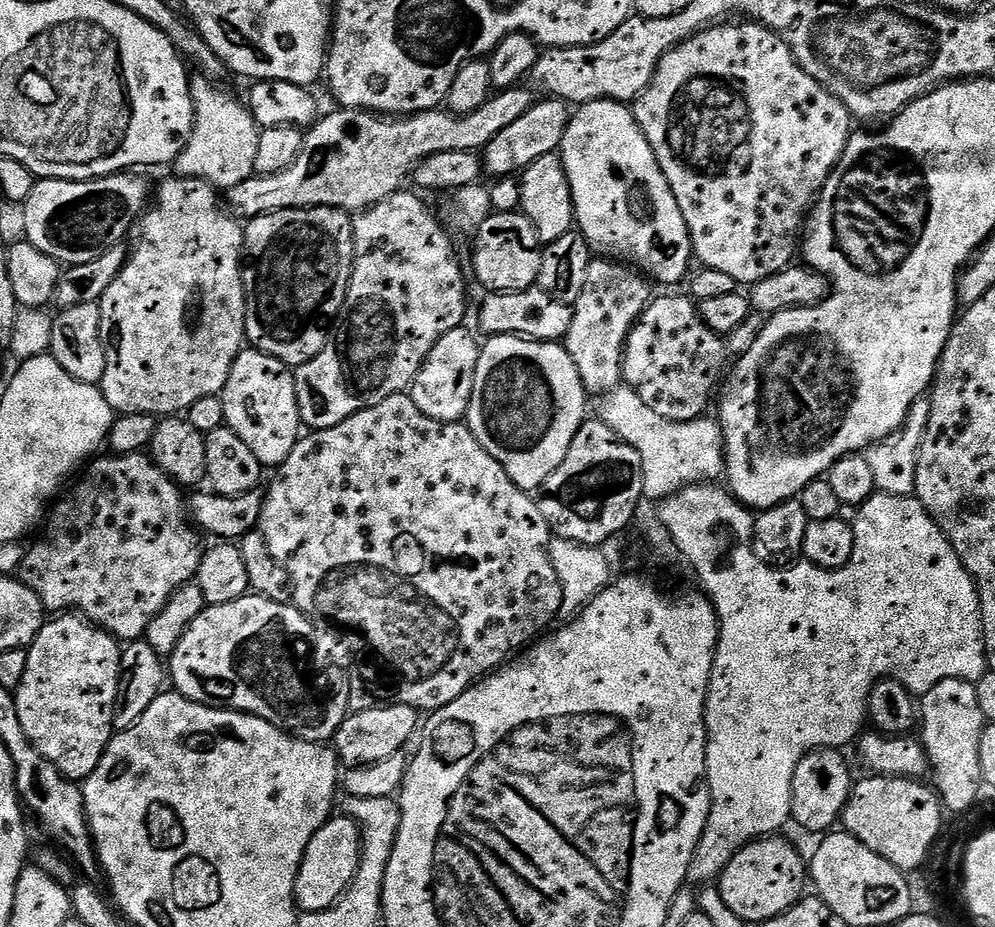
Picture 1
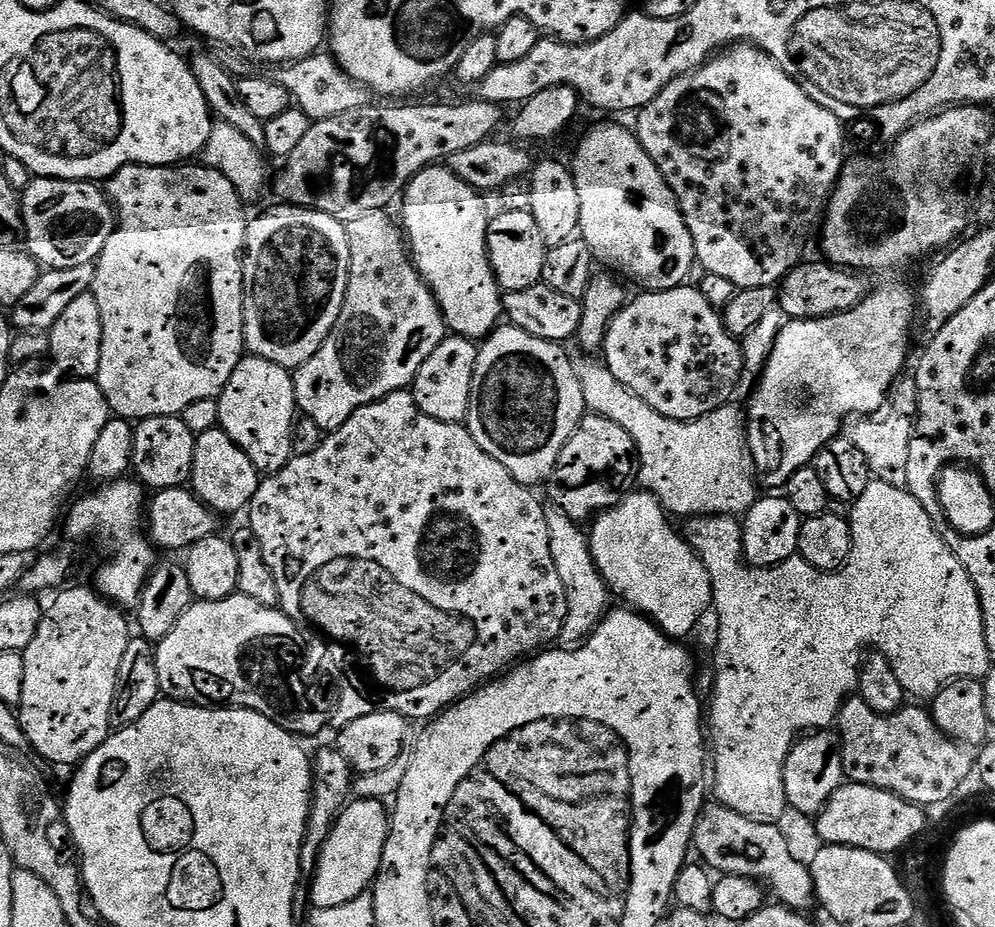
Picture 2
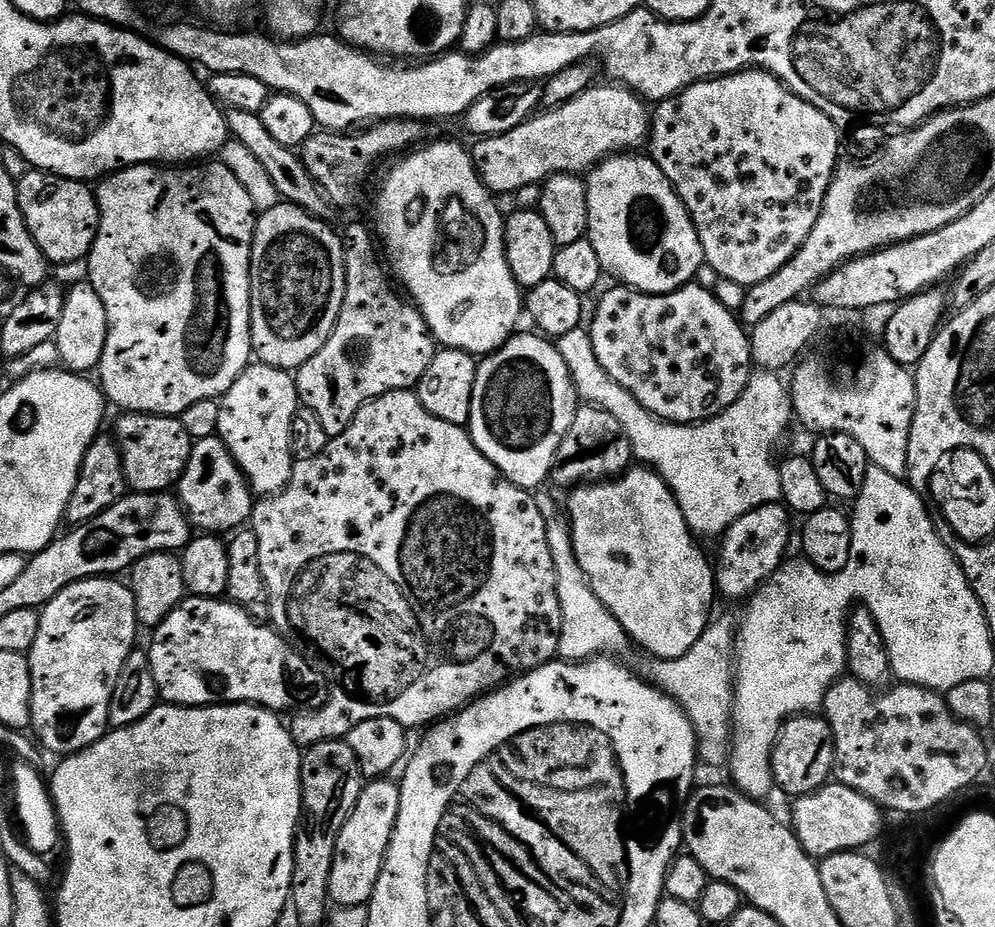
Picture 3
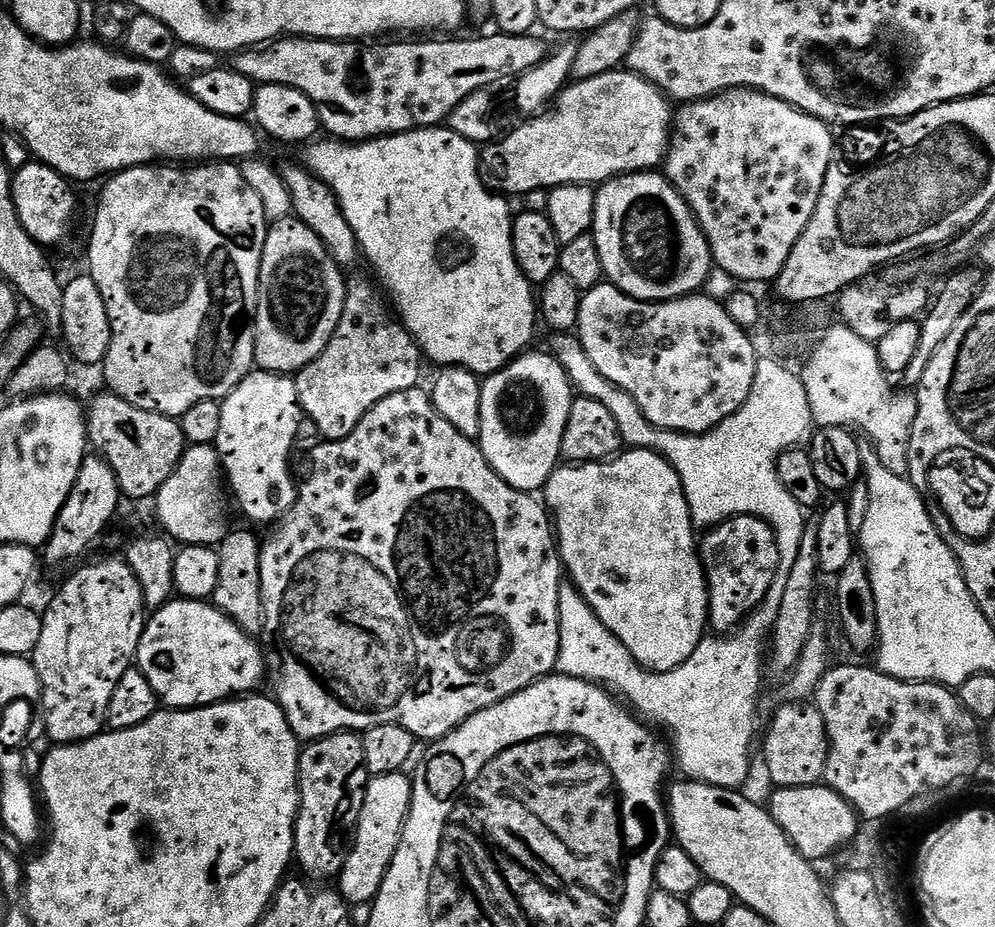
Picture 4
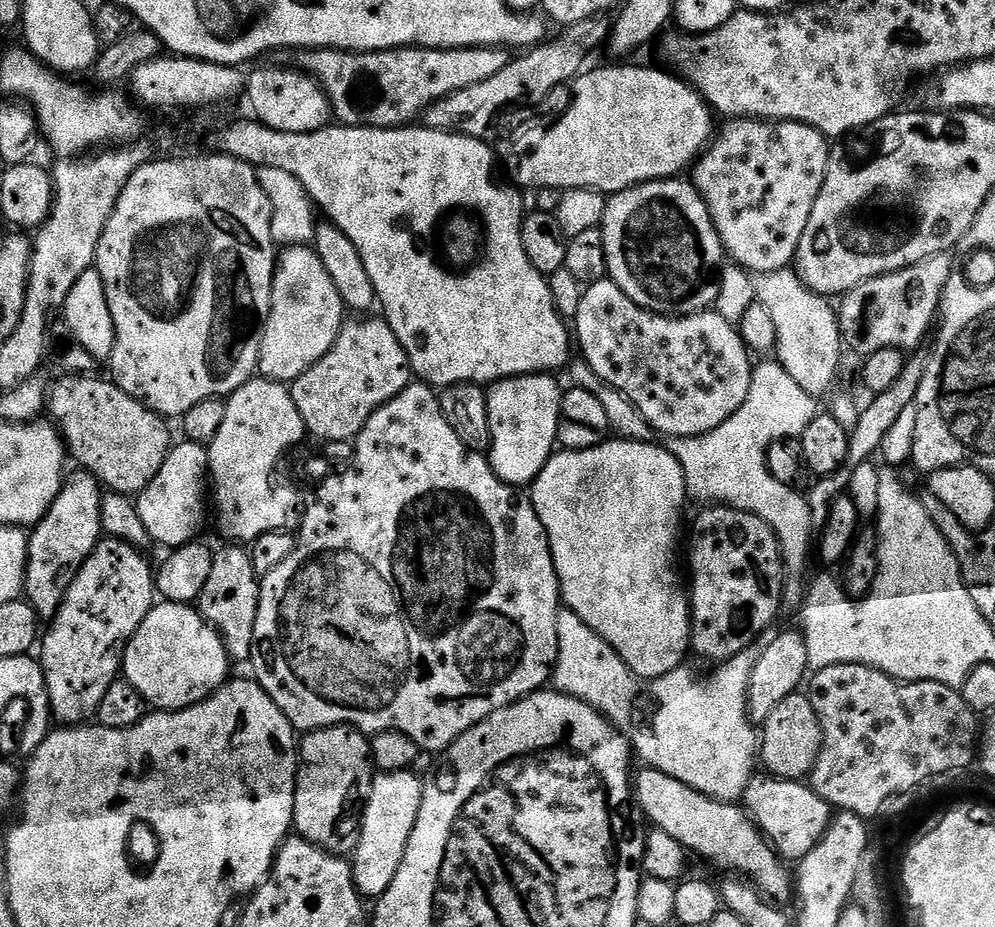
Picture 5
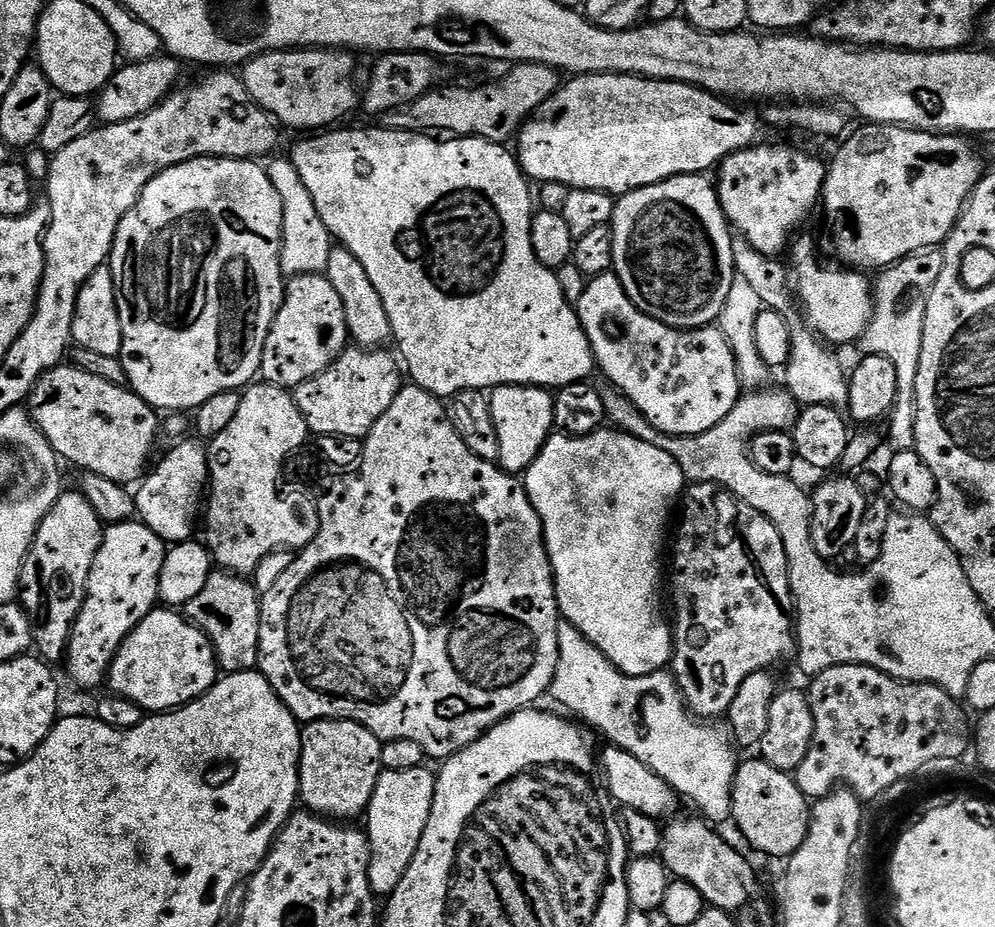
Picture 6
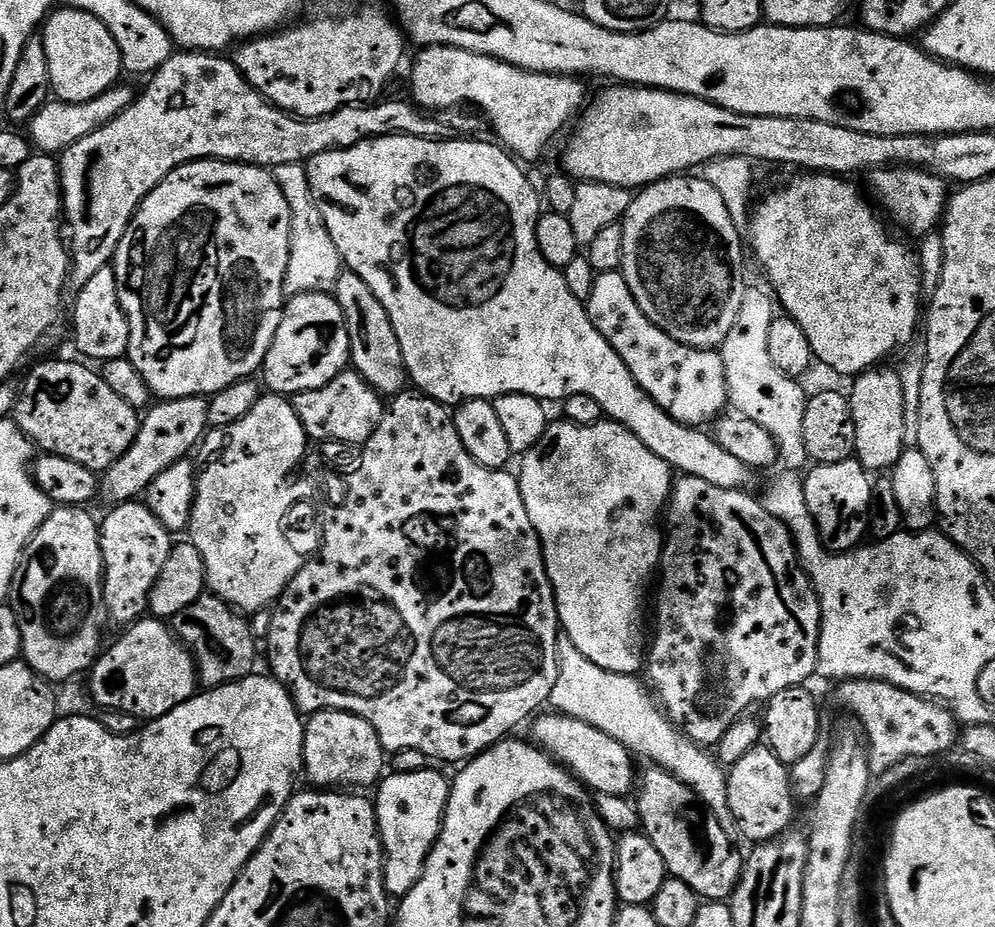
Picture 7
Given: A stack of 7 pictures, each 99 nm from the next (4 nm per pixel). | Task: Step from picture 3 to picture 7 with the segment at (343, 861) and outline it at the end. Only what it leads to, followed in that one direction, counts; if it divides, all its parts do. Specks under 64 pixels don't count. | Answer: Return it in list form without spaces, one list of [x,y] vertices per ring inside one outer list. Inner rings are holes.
[[[427,767],[410,774],[392,772],[385,775],[375,789],[376,817],[384,847],[384,891],[392,898],[403,898],[410,890],[414,890],[414,886],[422,878],[422,870],[426,866],[430,850],[440,837],[440,828],[444,824],[444,811],[448,805],[450,780],[442,773],[432,771],[431,767]]]

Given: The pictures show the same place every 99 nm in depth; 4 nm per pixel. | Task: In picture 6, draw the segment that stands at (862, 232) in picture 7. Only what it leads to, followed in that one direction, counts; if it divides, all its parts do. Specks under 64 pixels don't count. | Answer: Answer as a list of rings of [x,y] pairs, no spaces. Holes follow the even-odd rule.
[[[802,236],[791,245],[792,262],[790,261],[790,264],[794,269],[794,288],[798,293],[799,303],[801,305],[804,303],[803,315],[820,340],[832,346],[835,346],[834,344],[855,345],[871,321],[873,281],[871,279],[868,281],[863,271],[849,270],[836,262],[820,264],[815,242],[808,236]]]

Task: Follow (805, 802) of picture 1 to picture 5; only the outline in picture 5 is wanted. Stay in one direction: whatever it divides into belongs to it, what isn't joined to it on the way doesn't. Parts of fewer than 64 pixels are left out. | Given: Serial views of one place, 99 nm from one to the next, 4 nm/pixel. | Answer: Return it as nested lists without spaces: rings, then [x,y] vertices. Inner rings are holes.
[[[797,694],[785,698],[771,712],[770,718],[766,718],[758,740],[758,756],[762,761],[763,771],[775,776],[777,780],[803,781],[811,777],[821,746],[822,726],[818,722],[818,714],[814,714],[814,706],[807,695]]]

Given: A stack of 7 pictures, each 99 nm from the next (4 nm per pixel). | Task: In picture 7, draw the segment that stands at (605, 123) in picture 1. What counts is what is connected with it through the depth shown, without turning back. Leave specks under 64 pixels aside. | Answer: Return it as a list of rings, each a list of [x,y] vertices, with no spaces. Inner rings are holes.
[[[673,174],[667,180],[647,185],[633,195],[632,205],[626,210],[622,221],[620,271],[623,272],[626,286],[630,286],[630,294],[634,294],[642,314],[646,314],[646,318],[650,318],[650,322],[654,322],[654,326],[658,326],[666,334],[670,334],[670,338],[674,338],[691,348],[716,350],[723,344],[726,334],[730,334],[730,329],[734,326],[734,318],[738,318],[738,309],[742,306],[742,294],[746,287],[746,281],[744,281],[744,248],[740,242],[742,242],[742,236],[734,230],[734,225],[730,222],[729,211],[726,210],[726,205],[722,202],[722,197],[718,191],[710,186],[710,182],[696,174]]]

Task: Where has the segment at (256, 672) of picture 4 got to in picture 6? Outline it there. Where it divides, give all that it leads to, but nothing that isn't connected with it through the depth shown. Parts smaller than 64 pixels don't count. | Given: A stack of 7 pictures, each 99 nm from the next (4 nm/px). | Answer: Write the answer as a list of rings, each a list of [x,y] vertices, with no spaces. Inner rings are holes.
[[[153,610],[124,639],[108,668],[106,684],[115,695],[134,702],[145,713],[171,712],[205,696],[216,685],[218,665],[212,643],[176,610]]]

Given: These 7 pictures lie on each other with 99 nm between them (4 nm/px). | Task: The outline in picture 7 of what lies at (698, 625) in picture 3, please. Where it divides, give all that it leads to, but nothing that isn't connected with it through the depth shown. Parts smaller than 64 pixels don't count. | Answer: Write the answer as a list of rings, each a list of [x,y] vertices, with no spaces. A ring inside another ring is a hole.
[[[563,418],[557,419],[558,422],[549,423],[548,428],[542,434],[542,438],[538,438],[538,442],[531,450],[523,453],[520,464],[520,472],[518,471],[518,479],[520,481],[520,489],[522,490],[522,502],[526,502],[526,514],[530,514],[530,522],[534,522],[534,530],[540,536],[540,545],[544,547],[544,565],[548,571],[548,577],[552,583],[552,593],[556,596],[556,612],[560,615],[560,626],[563,635],[570,638],[570,642],[574,642],[574,646],[578,646],[578,650],[582,650],[582,654],[586,654],[586,658],[590,658],[590,662],[594,662],[594,666],[602,666],[602,670],[610,670],[614,674],[626,674],[627,676],[636,676],[637,673],[645,667],[646,664],[646,636],[644,640],[644,591],[648,588],[648,579],[652,575],[657,575],[658,569],[662,564],[662,553],[664,551],[665,537],[662,535],[662,513],[665,511],[666,505],[669,503],[674,487],[674,470],[666,462],[662,462],[662,458],[658,458],[658,454],[654,454],[654,450],[650,450],[643,444],[638,437],[630,430],[626,430],[622,424],[615,423],[607,418],[600,421],[594,426],[578,426],[572,424],[569,420]]]

